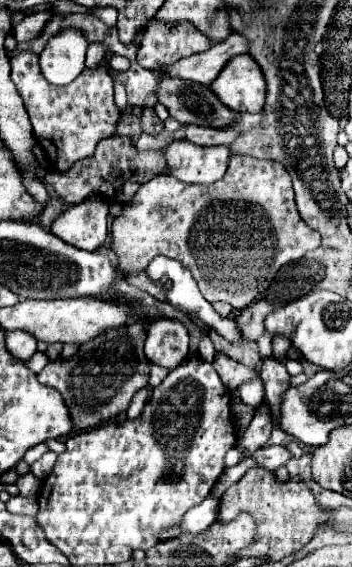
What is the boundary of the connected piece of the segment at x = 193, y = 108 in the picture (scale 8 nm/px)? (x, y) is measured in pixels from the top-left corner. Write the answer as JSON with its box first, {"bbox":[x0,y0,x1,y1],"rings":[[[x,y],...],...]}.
{"bbox":[156,76,240,130],"rings":[[[160,76],[158,82],[160,82],[158,90],[156,90],[158,102],[164,104],[170,112],[170,116],[174,120],[178,120],[180,124],[196,124],[196,126],[208,126],[208,128],[224,130],[240,118],[238,112],[222,106],[222,102],[218,102],[218,98],[214,98],[214,92],[208,86],[202,86],[196,82],[182,82],[180,78],[166,78],[166,76]]]}

